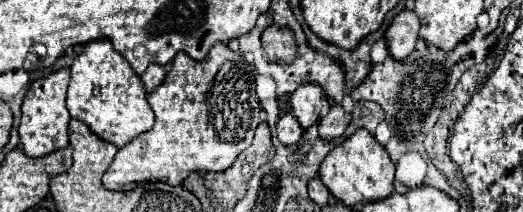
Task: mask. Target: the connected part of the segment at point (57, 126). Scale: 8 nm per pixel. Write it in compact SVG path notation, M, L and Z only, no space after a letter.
M61 68L45 78L39 78L31 82L25 98L23 98L23 116L19 124L19 138L21 148L27 156L45 156L57 148L65 148L67 142L67 126L71 120L71 114L65 106L65 94L69 84L69 68Z

